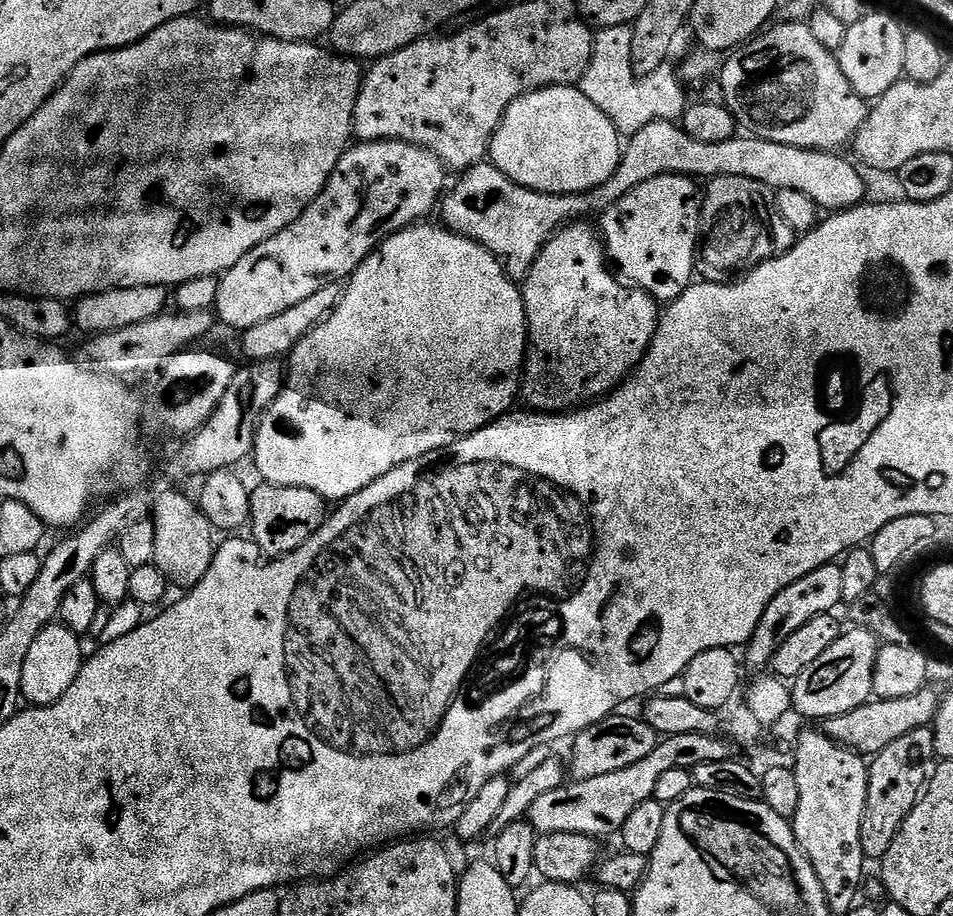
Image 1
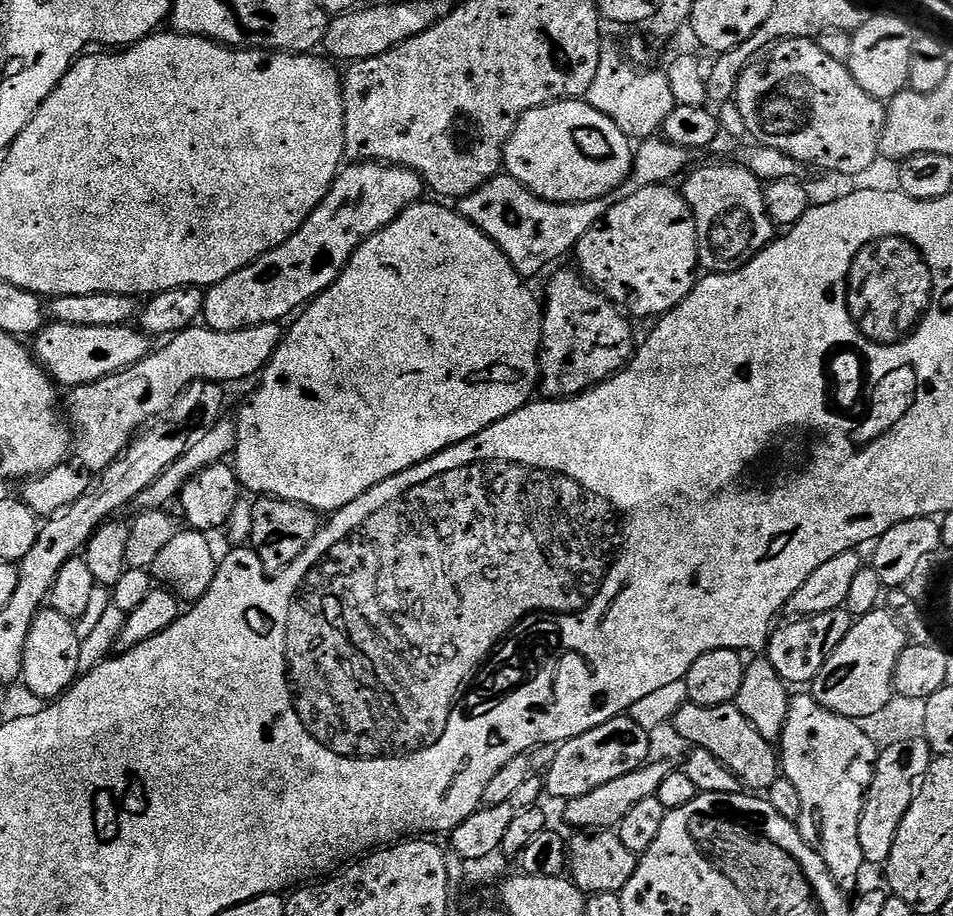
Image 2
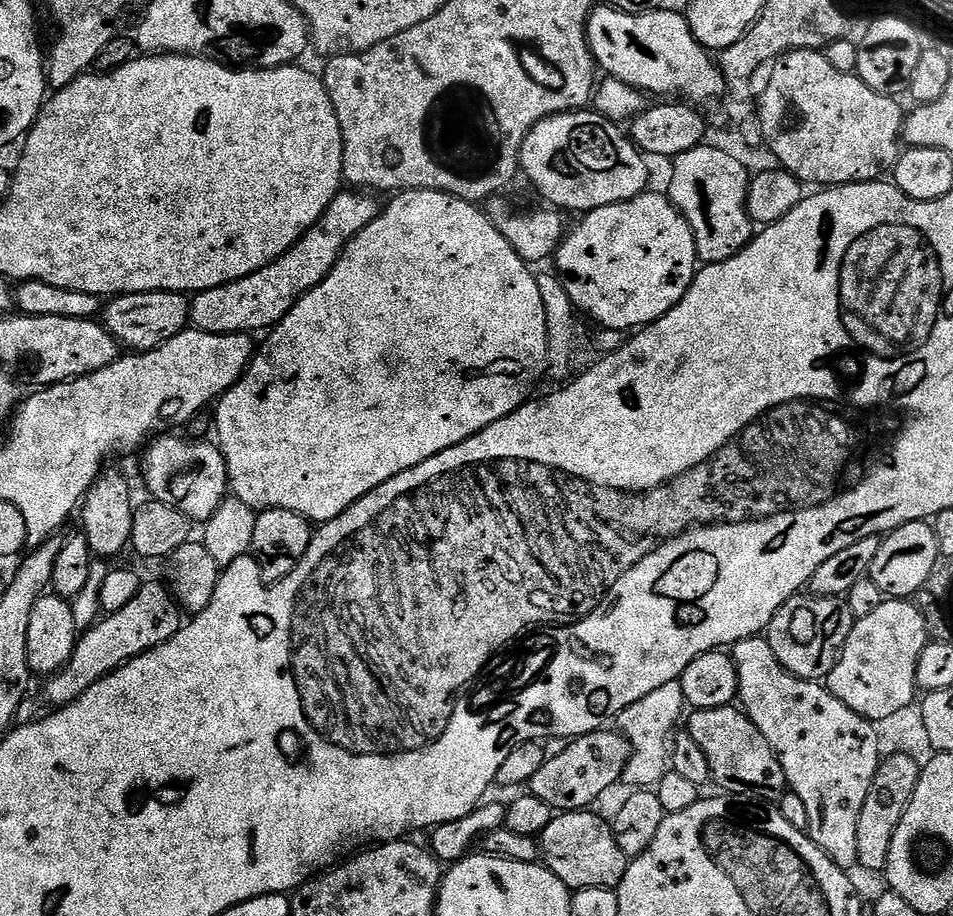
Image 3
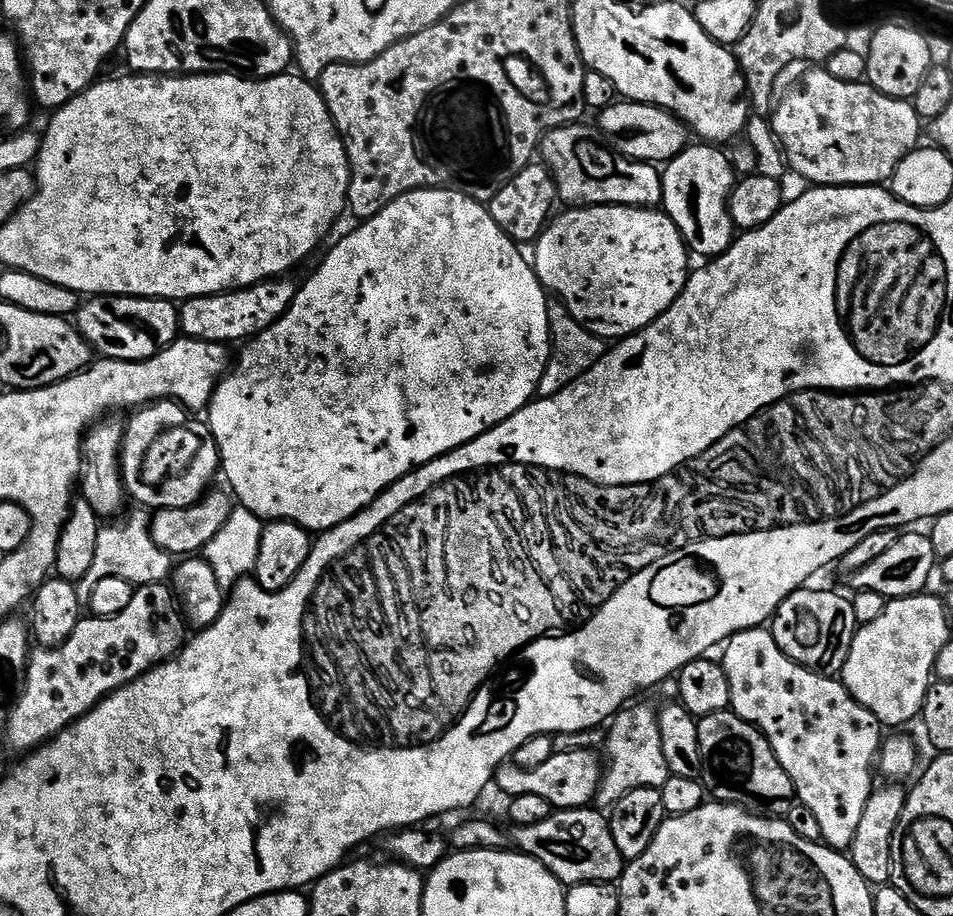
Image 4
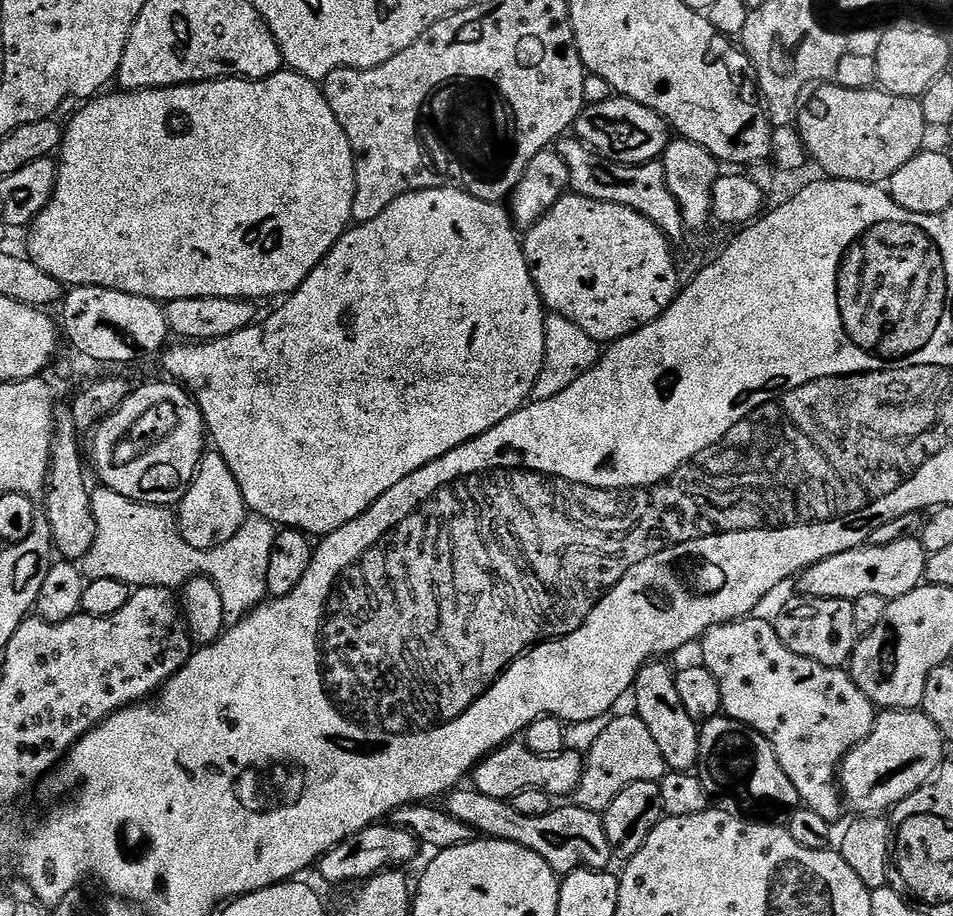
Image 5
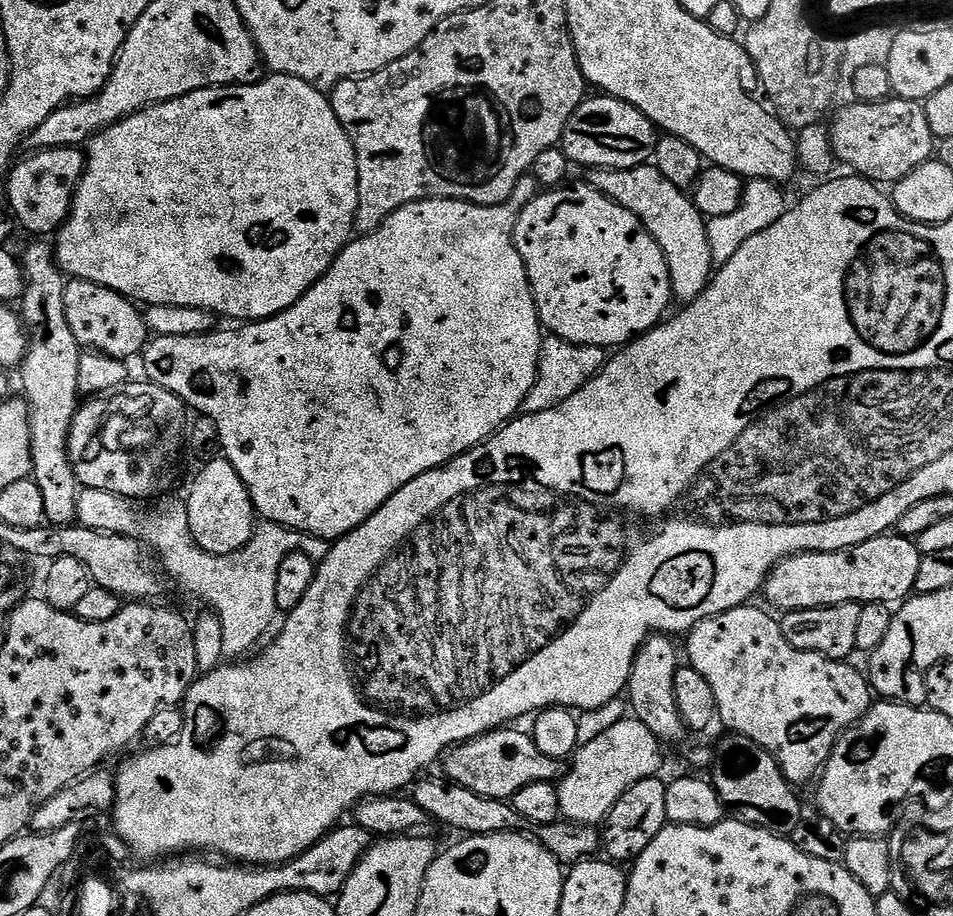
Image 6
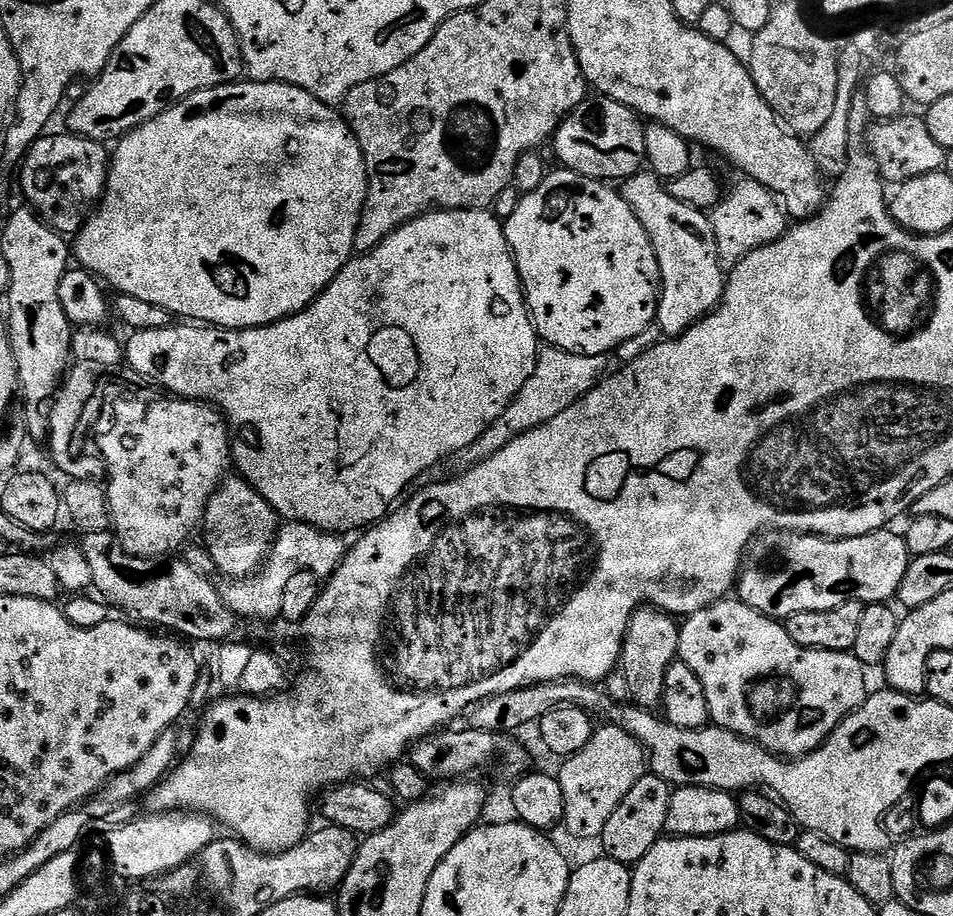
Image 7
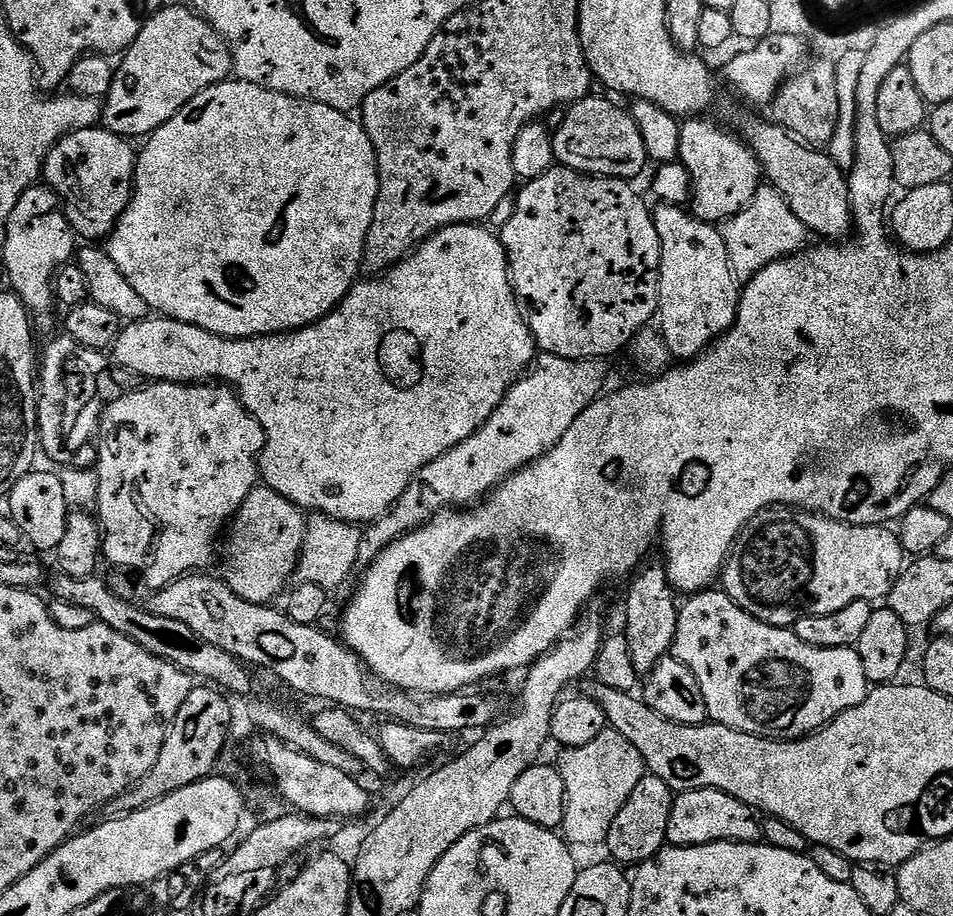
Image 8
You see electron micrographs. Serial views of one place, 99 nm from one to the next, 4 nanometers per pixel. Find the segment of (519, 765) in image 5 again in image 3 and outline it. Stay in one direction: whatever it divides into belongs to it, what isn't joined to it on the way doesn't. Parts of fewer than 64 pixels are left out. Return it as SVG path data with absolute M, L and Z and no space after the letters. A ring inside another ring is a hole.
M601 730L577 736L555 758L545 760L542 770L534 774L526 788L531 795L542 798L557 813L578 812L593 807L592 803L607 788L623 781L624 771L630 760L632 744L618 730Z

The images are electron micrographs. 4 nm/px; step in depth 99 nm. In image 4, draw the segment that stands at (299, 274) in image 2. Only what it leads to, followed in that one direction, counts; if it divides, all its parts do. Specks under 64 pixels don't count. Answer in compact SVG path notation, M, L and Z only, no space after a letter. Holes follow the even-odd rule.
M288 278L264 280L249 288L237 288L234 292L185 300L179 305L180 331L189 340L205 340L225 346L232 346L235 340L247 342L288 312L297 289L297 285L290 281Z

